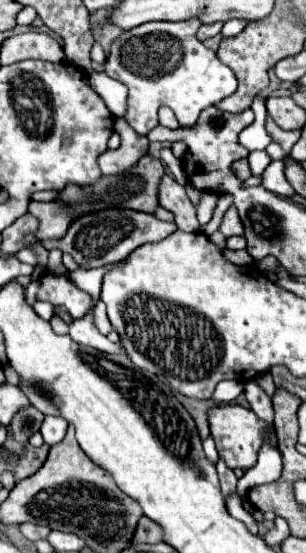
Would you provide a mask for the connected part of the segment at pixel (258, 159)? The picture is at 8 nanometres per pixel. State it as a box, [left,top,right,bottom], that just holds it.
[247,151,271,175]

